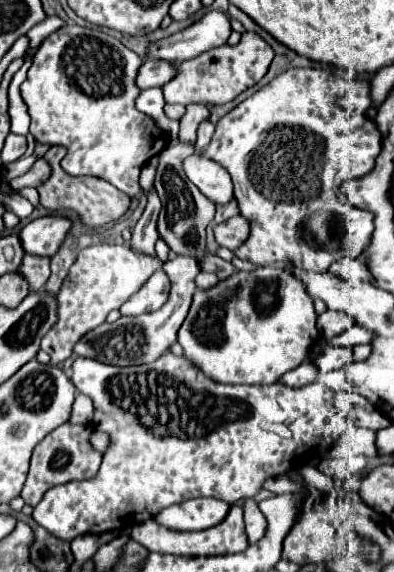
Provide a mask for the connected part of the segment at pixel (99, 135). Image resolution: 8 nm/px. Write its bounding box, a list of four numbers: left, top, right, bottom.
[20,25,168,197]

